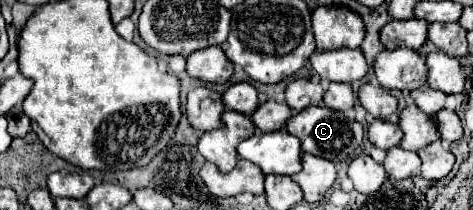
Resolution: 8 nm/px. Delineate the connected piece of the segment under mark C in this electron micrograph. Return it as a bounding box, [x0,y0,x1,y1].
[286,106,364,162]

